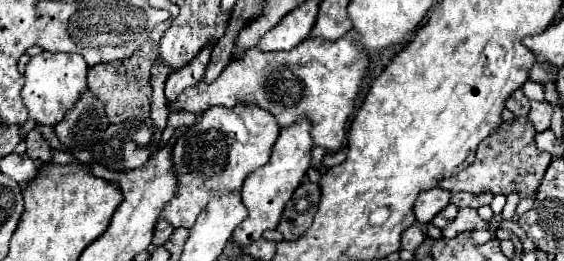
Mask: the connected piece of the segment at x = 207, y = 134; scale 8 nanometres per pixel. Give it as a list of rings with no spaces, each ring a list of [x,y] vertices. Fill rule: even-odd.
[[[238,104],[234,108],[212,106],[202,112],[196,118],[196,124],[180,134],[172,144],[176,194],[164,206],[160,218],[168,220],[174,228],[192,228],[198,214],[212,198],[238,192],[248,174],[270,162],[278,134],[280,128],[274,116],[252,104]]]

